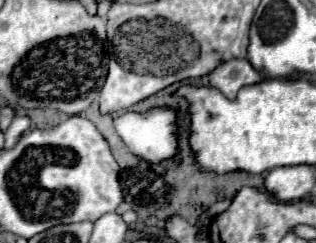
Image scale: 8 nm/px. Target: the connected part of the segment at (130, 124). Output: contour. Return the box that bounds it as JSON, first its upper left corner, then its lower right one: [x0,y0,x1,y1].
[115,108,177,162]

